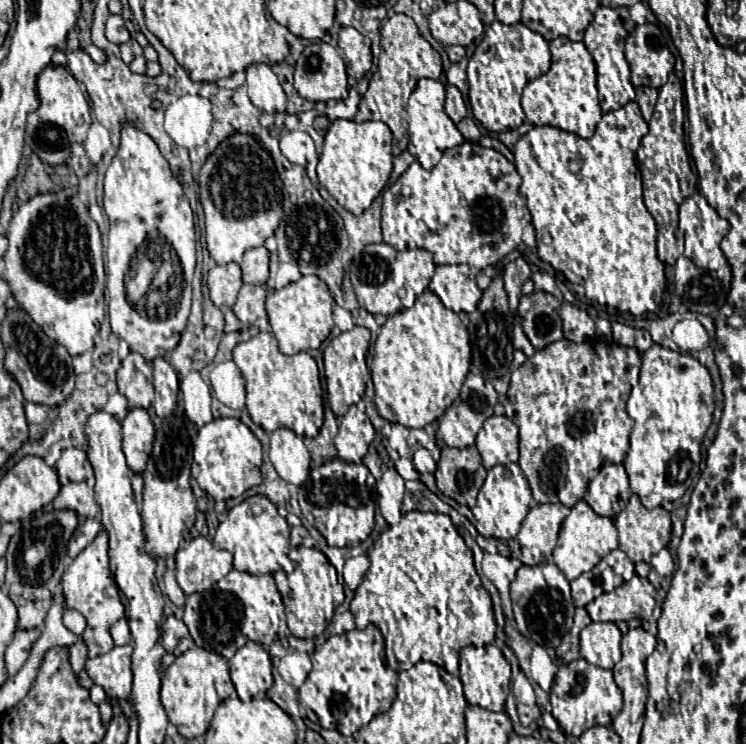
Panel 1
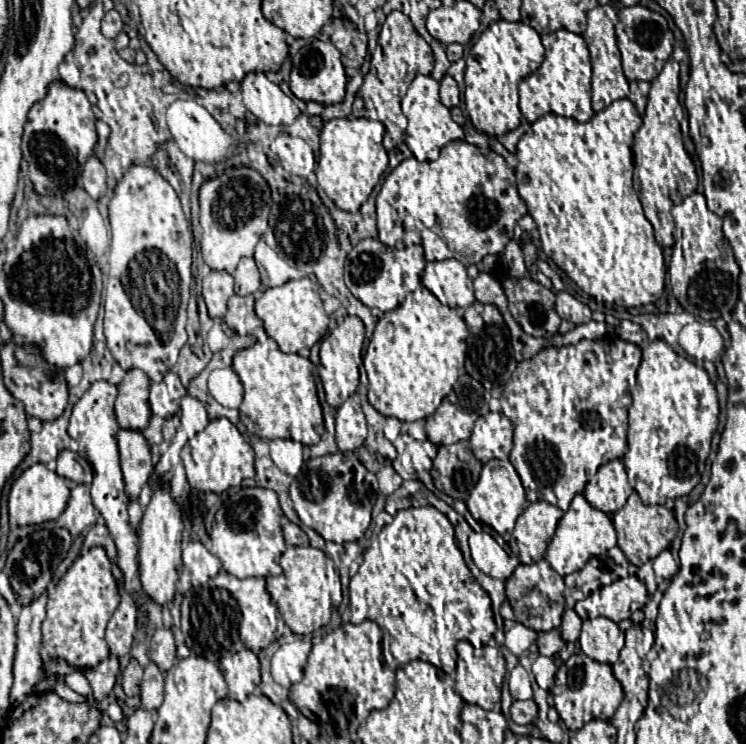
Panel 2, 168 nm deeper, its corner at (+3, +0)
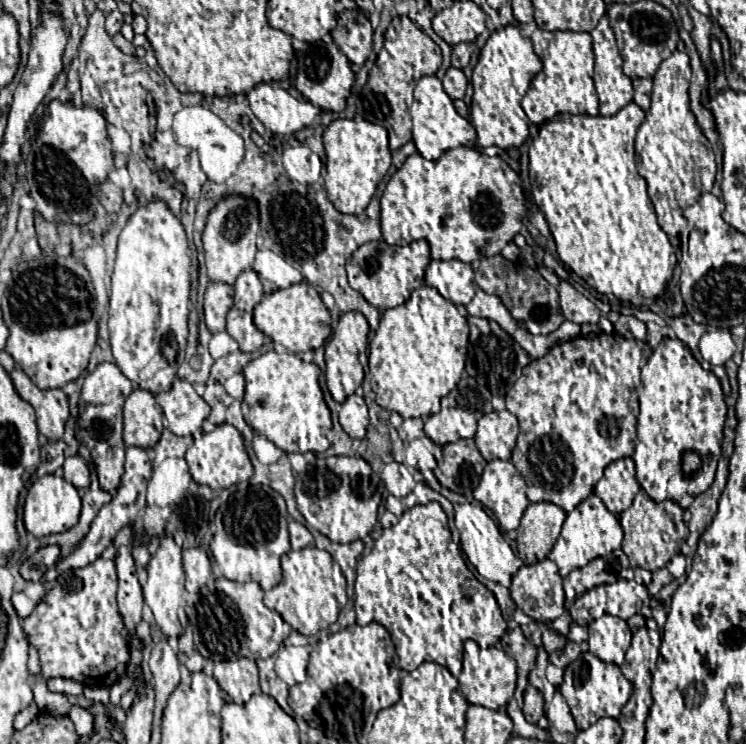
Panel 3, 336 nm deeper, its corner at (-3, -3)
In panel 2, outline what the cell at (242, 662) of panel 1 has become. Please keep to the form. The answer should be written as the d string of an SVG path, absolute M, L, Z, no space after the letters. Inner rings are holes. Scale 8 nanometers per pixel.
M244 648L228 658L222 658L220 670L226 678L228 694L230 694L222 700L230 700L230 698L235 700L233 698L236 698L238 702L242 702L260 684L260 662L258 662L258 656L248 648Z

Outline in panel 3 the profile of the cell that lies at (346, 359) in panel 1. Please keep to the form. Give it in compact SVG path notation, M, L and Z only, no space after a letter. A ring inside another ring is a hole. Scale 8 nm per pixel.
M348 311L340 317L338 327L334 329L328 345L325 345L326 385L328 385L334 401L338 401L338 403L344 403L344 399L348 395L352 395L364 379L364 365L368 358L369 331L369 324L362 313Z

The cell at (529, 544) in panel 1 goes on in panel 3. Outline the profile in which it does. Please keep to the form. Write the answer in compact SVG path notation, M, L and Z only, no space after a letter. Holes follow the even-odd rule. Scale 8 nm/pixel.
M530 503L517 528L519 557L529 562L544 561L560 535L566 511L554 503Z

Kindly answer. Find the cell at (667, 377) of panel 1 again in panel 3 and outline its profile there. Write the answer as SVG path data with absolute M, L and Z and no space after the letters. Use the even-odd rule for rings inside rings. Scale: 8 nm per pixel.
M664 337L660 345L650 355L648 363L641 370L641 386L637 391L640 397L640 415L637 416L636 438L634 440L634 459L636 479L642 489L654 501L680 501L682 495L704 493L716 475L716 463L722 455L722 429L726 421L726 403L718 377L712 371L702 369L694 359L690 349L680 339Z

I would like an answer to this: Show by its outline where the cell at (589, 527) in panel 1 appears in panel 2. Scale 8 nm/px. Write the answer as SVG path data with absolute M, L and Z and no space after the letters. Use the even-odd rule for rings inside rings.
M578 494L578 496L574 496L568 512L558 522L556 534L554 534L552 542L548 544L546 560L560 576L566 576L566 574L582 570L592 556L600 556L614 546L616 546L616 530L612 526L612 520L604 512L592 508L586 502L586 498L582 494Z

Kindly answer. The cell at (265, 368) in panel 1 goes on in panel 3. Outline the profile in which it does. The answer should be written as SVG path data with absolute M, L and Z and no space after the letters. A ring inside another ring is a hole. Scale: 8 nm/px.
M268 351L258 359L254 359L252 363L248 363L244 367L244 377L246 377L244 401L248 405L248 413L246 413L248 425L260 431L262 435L266 435L284 453L308 453L308 451L324 453L330 447L328 433L332 429L332 418L330 409L324 401L322 389L318 385L318 375L320 369L314 363L304 363L296 355L288 355L288 353Z

